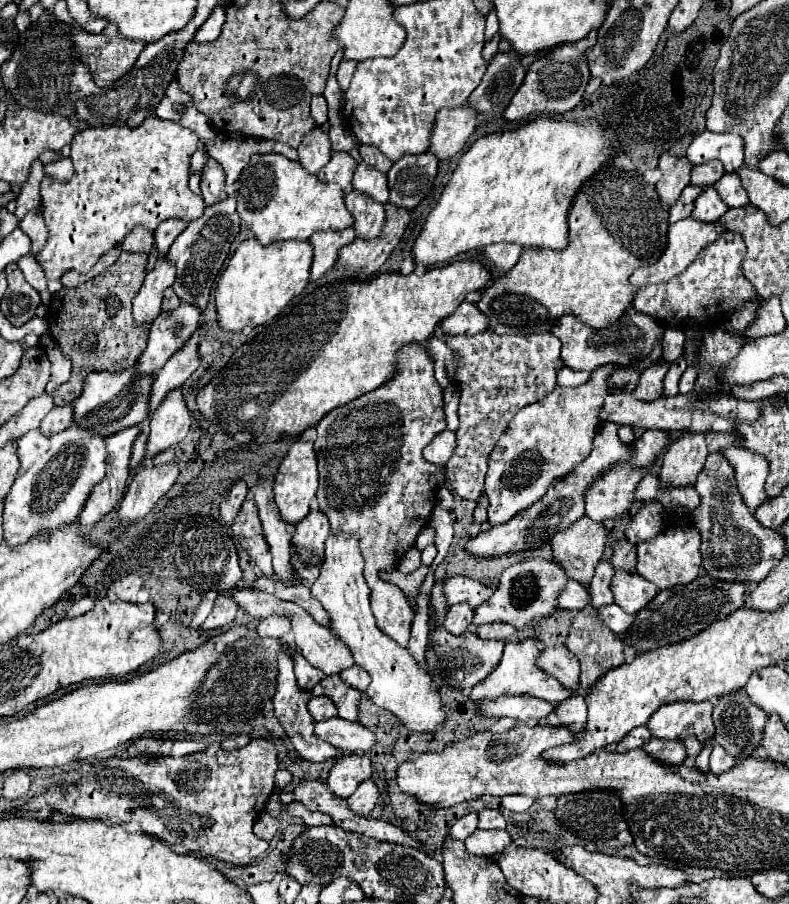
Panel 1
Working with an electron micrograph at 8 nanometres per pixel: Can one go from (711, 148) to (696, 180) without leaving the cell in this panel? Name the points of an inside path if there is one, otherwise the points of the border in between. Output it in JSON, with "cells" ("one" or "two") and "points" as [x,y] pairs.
{"cells":"two","points":[[694,165],[704,164],[709,160],[717,159],[723,163],[726,173]]}

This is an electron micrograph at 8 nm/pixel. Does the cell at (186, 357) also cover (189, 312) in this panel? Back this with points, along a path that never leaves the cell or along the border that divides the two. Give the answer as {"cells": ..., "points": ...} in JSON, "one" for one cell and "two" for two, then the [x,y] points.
{"cells":"two","points":[[154,375],[161,371],[167,360],[184,347],[187,340],[193,335],[193,332],[196,332],[200,327]]}

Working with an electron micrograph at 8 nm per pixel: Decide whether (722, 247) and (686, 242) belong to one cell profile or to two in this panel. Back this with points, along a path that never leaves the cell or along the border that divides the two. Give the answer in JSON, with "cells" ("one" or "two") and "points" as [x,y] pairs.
{"cells":"two","points":[[651,284],[668,282],[675,276],[685,272],[689,264],[697,258],[703,248],[712,244],[719,236],[726,234],[728,231]]}

